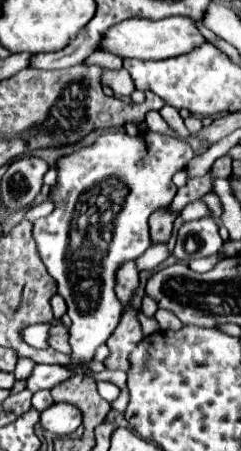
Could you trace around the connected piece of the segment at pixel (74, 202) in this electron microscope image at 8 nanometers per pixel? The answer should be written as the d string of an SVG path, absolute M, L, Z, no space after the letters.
M105 129L93 145L57 159L57 183L49 191L49 201L55 205L55 209L51 215L33 223L32 234L43 265L57 281L59 295L69 307L67 315L71 317L70 331L73 333L69 339L72 349L71 367L75 369L65 369L59 365L35 365L27 381L27 389L31 393L39 389L53 389L65 379L71 379L73 375L85 375L89 371L87 363L93 361L97 347L105 345L121 319L121 303L115 295L115 271L123 261L127 263L145 253L145 249L149 247L147 219L153 211L171 203L173 195L177 193L171 177L193 157L195 153L191 151L191 145L183 139L175 139L155 131L143 131L131 137L123 129Z

